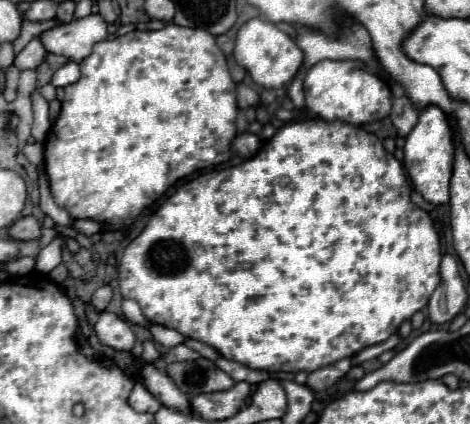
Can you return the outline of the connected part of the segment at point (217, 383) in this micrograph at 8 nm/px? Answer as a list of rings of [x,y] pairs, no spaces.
[[[207,358],[193,362],[173,362],[167,366],[167,374],[173,378],[177,388],[189,396],[229,390],[235,384],[229,374],[219,370],[215,362]]]

